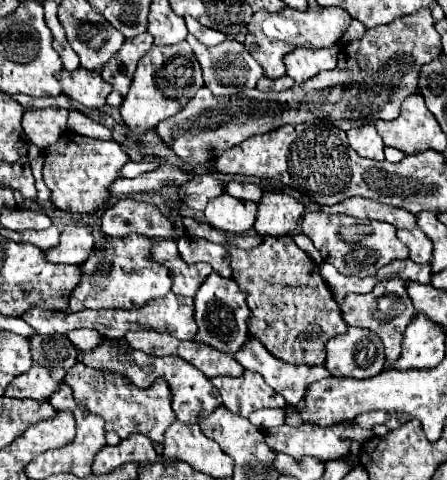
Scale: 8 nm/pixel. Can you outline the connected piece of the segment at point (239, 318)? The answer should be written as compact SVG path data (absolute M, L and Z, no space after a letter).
M212 271L206 283L196 293L194 307L196 307L194 319L198 325L198 333L194 337L196 341L208 343L224 353L236 353L242 347L244 339L248 337L248 319L252 313L250 307L246 305L246 295L238 289L234 279L220 277L216 271Z

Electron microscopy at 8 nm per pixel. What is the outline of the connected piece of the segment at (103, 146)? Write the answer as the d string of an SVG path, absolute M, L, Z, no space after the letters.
M64 131L64 135L60 135L60 139L52 147L44 149L44 181L52 191L52 203L58 209L66 209L72 213L96 211L108 201L108 185L118 177L120 167L128 161L130 161L128 155L122 151L122 147L116 141L102 141L102 139L92 139L74 131Z

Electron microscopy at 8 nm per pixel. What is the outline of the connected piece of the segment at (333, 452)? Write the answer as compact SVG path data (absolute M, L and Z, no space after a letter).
M372 411L372 413L364 413L364 415L358 415L354 419L354 425L336 425L336 427L312 427L312 423L304 423L304 427L288 427L288 425L282 425L282 427L274 427L274 429L268 429L264 431L264 439L268 443L268 447L272 447L276 453L288 453L292 457L304 457L304 455L312 455L312 457L318 457L318 459L324 459L324 461L330 461L330 459L340 459L344 455L350 453L350 441L356 439L356 441L366 441L370 439L374 433L372 433L372 427L376 423L382 423L386 425L388 429L396 429L398 425L404 425L406 421L410 421L412 417L410 415L400 415L400 413L388 413L388 411Z

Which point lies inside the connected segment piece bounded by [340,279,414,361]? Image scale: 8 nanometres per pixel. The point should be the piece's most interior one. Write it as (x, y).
(387, 310)

